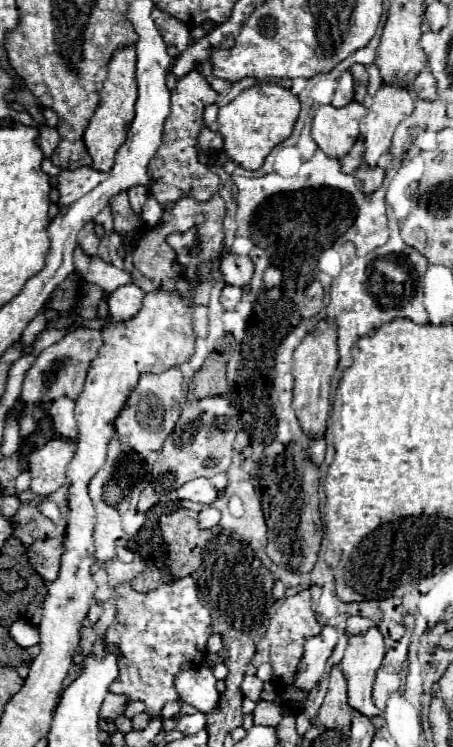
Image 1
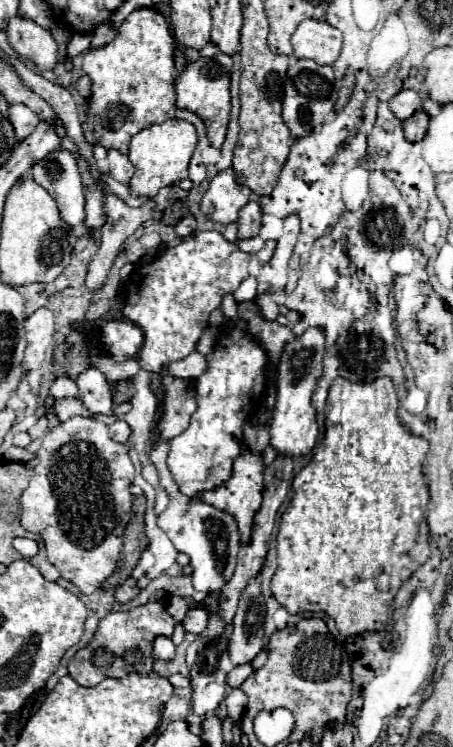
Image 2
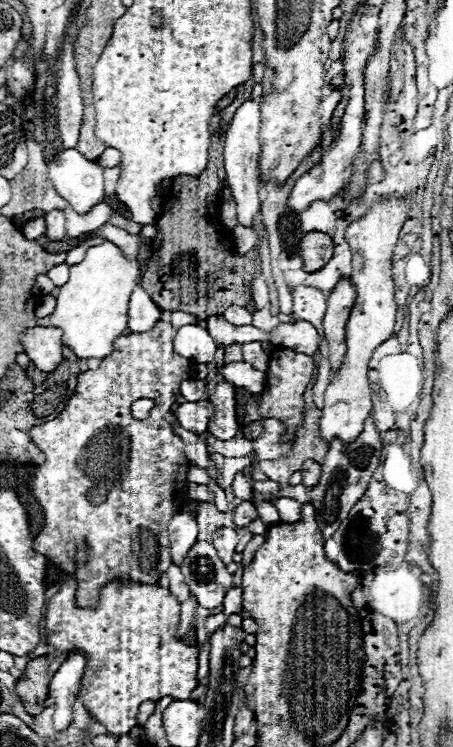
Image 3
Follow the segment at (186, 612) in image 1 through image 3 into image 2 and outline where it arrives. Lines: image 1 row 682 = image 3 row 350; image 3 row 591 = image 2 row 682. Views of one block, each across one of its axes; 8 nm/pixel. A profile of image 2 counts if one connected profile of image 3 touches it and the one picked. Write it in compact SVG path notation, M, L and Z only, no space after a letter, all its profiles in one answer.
M148 602L128 612L110 612L100 620L94 638L76 652L68 664L68 674L86 688L100 684L106 678L124 678L128 674L150 674L154 668L152 642L156 636L172 636L174 618L166 612L162 602Z

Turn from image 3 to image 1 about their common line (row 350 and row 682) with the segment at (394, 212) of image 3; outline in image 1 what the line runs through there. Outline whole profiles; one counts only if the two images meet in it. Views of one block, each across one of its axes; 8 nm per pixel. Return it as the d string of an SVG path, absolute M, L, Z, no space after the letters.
M370 628L362 636L350 636L340 670L348 682L348 704L360 714L374 718L378 708L372 702L372 684L376 670L386 654L386 646L378 628Z

